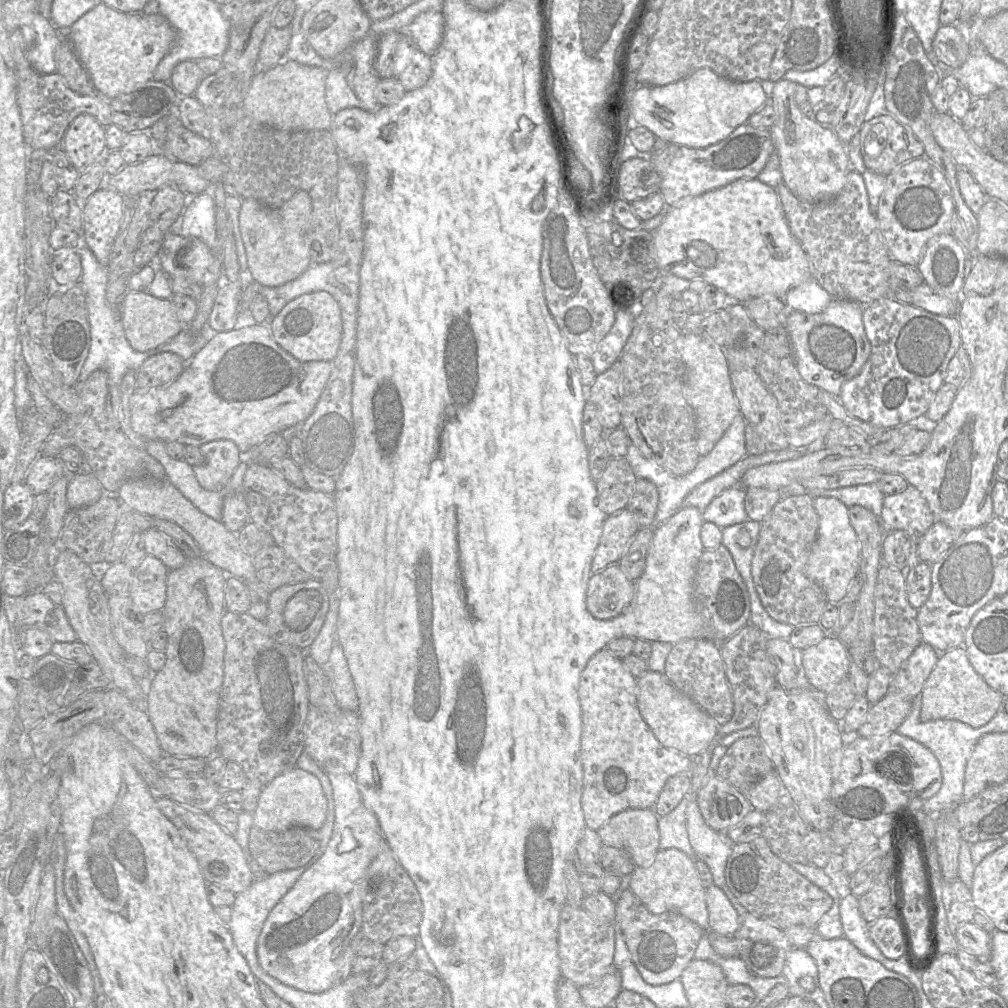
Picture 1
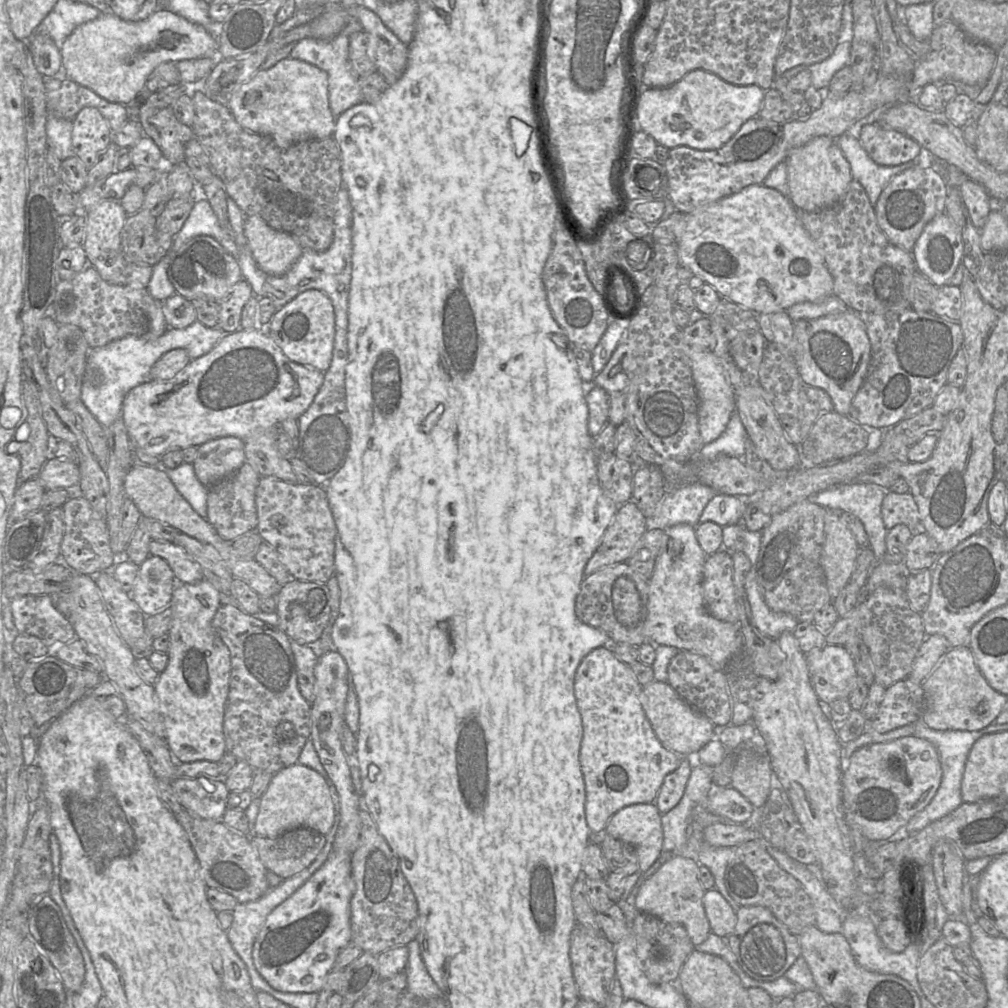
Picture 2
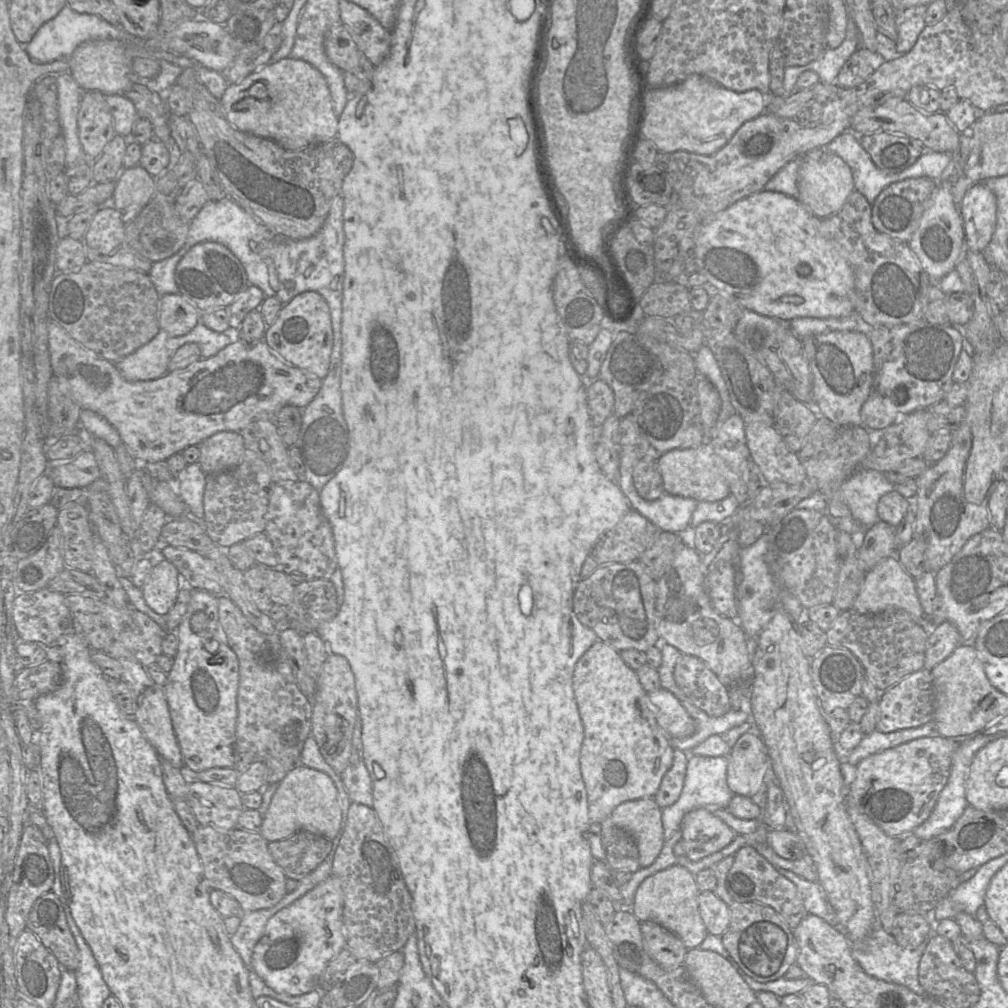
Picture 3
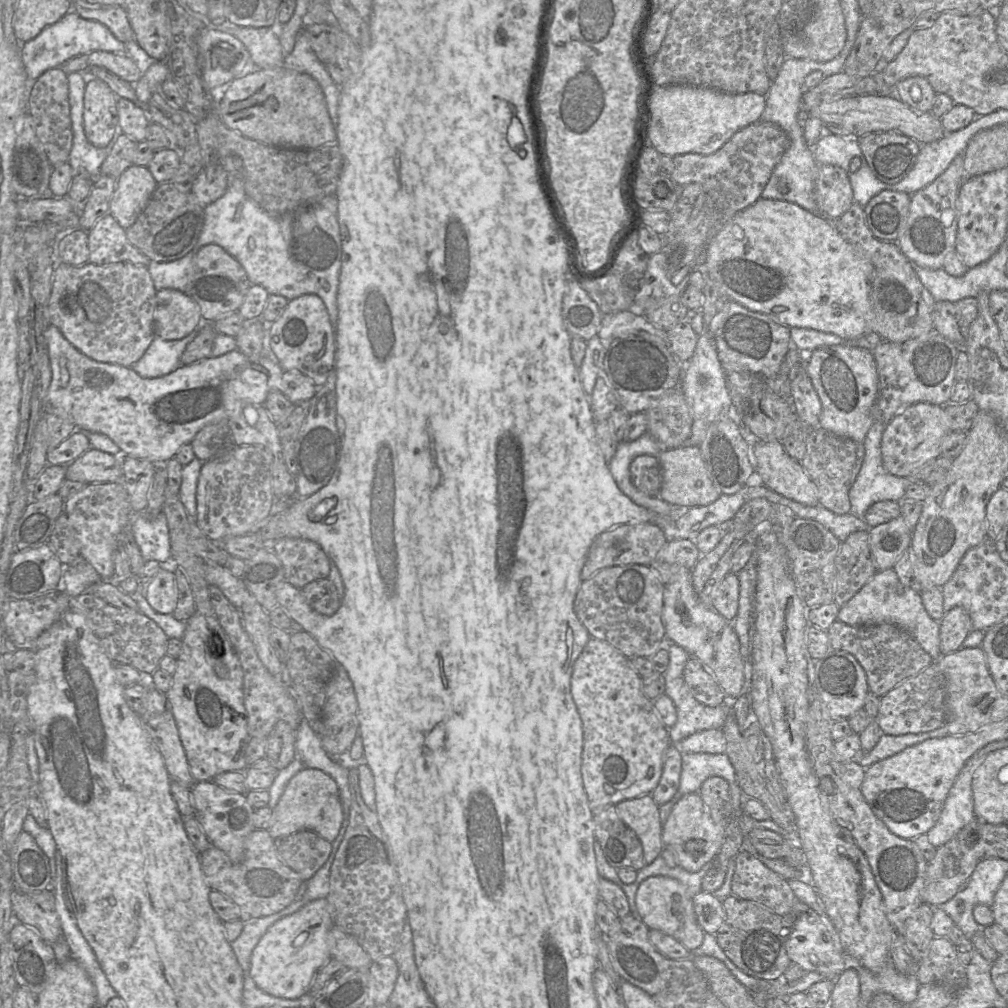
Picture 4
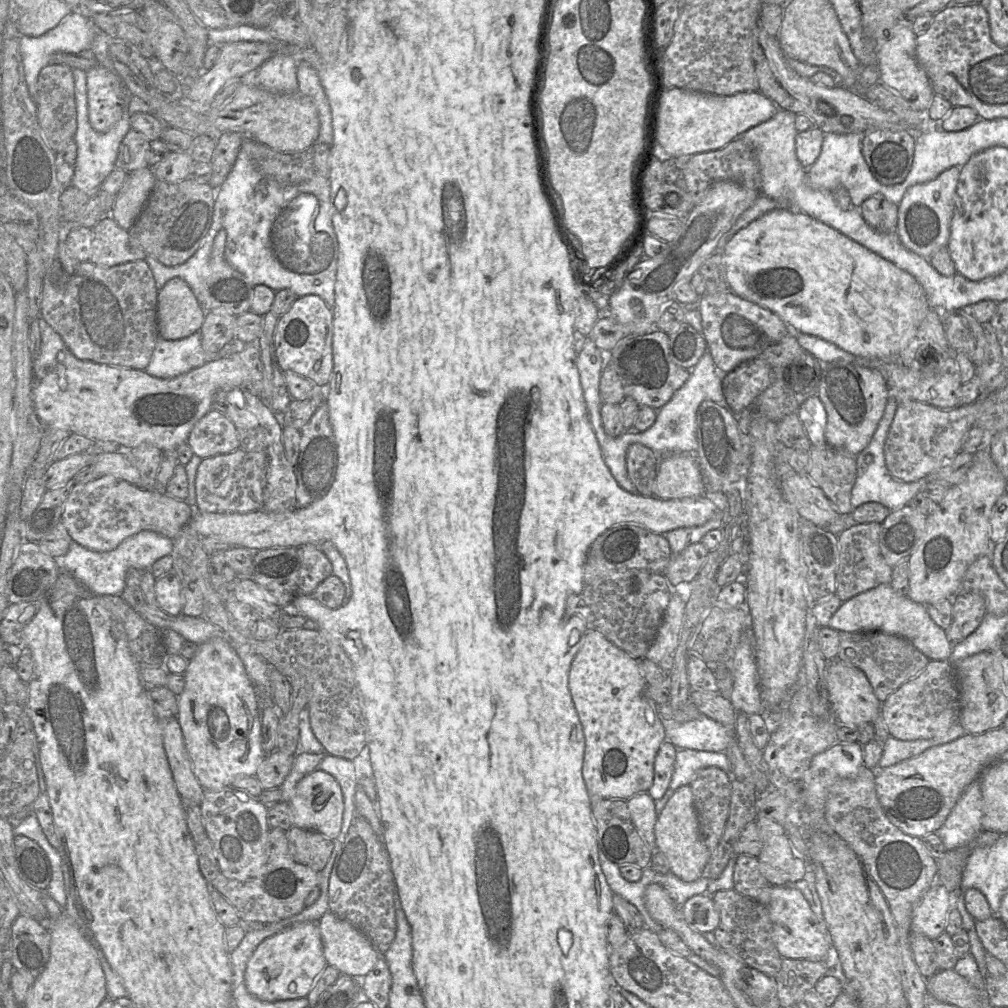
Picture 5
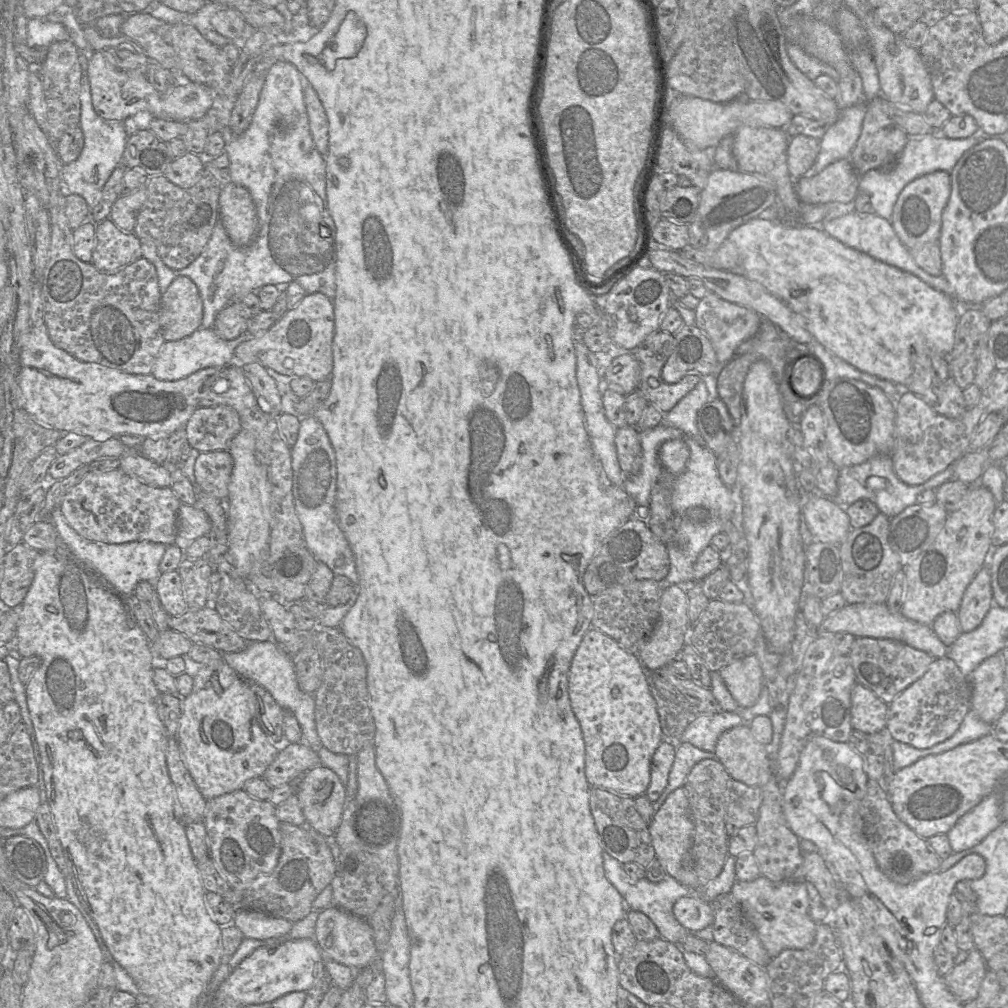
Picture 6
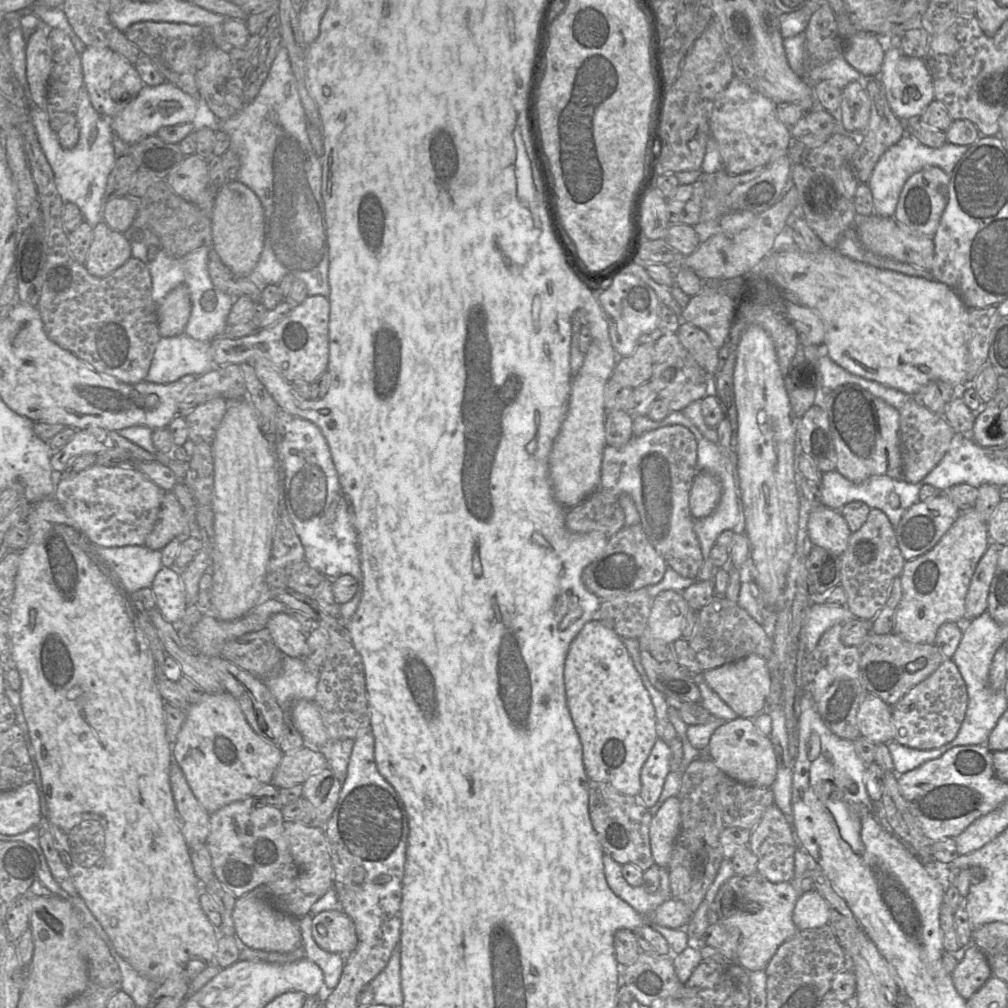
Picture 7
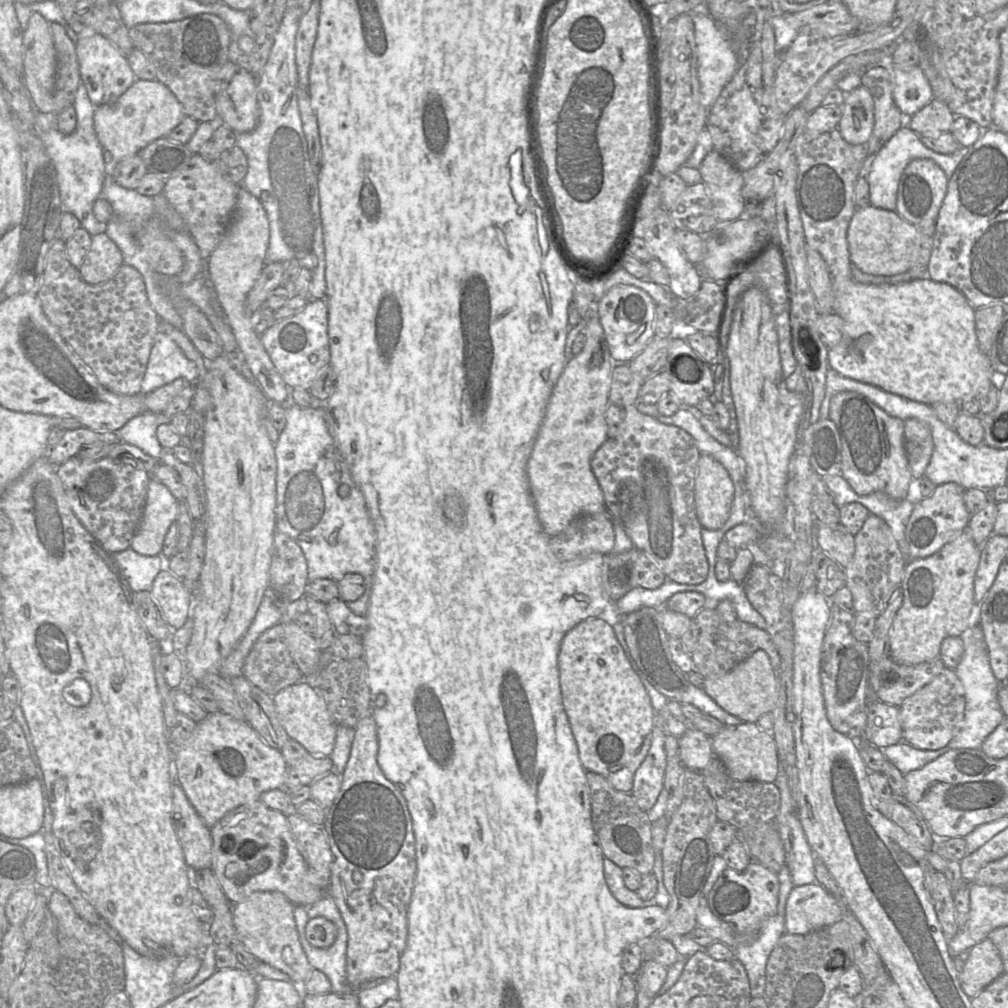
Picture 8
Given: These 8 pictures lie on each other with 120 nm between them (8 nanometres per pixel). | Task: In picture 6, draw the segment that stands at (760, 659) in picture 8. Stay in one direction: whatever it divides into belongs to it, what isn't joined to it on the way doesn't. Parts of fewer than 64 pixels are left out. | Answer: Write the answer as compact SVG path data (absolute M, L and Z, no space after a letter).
M754 654L726 665L719 674L739 706L751 707L756 703L764 678L760 662Z

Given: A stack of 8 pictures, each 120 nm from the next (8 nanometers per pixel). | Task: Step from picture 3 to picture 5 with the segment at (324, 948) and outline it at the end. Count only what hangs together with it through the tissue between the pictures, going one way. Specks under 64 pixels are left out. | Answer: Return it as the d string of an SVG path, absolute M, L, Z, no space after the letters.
M302 922L257 946L246 965L245 985L251 995L263 1001L306 997L326 965L318 922Z

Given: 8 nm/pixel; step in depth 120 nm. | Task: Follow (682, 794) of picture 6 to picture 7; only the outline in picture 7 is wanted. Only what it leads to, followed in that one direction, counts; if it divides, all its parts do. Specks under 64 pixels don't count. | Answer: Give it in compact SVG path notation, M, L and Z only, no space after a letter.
M677 796L669 797L652 817L649 828L651 852L655 864L660 867L667 868L669 864L680 821Z

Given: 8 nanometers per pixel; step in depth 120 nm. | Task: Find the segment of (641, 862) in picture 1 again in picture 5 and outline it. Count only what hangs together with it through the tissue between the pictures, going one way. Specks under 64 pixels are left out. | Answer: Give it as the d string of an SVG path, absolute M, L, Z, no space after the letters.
M640 793L627 800L634 825L647 845L656 851L655 825L657 813L655 800L649 793Z

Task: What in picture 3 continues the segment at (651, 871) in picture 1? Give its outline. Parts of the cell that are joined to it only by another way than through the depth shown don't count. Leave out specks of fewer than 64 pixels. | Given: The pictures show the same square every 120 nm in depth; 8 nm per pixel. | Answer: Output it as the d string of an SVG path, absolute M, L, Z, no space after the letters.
M673 865L647 877L639 885L632 904L632 912L640 921L657 923L673 932L689 950L698 948L708 934L699 911L696 876L682 865Z

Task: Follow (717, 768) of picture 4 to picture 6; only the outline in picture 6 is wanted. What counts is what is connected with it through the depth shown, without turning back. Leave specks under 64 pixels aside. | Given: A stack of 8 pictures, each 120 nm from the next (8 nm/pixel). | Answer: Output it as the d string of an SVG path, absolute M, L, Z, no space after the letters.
M681 742L676 749L674 762L669 774L668 784L660 798L652 803L657 812L674 790L684 787L692 768L703 759L716 758L714 752L701 750L688 742Z

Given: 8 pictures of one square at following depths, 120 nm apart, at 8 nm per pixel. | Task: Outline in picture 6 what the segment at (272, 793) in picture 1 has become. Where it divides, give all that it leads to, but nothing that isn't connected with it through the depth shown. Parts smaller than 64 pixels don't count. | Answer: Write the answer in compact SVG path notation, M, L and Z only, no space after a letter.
M321 764L308 770L300 779L296 795L306 819L306 826L332 840L341 823L342 813L347 802L345 786L331 769Z

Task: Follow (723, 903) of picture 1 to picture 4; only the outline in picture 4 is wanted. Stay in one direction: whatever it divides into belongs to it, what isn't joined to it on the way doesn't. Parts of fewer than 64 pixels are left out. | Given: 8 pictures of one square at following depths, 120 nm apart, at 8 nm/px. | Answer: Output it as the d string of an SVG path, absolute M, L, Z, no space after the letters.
M700 891L693 896L697 920L705 933L715 935L725 921L725 908L712 892Z

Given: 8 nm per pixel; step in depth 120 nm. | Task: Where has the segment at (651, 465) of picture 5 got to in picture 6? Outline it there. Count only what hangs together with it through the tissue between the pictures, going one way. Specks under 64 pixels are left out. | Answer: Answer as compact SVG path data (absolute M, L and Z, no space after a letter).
M630 425L616 428L615 446L623 473L626 476L637 474L642 462L641 430Z

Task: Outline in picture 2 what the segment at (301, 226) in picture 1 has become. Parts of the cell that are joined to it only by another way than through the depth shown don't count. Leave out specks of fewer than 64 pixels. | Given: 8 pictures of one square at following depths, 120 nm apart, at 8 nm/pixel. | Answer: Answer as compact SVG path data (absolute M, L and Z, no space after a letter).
M259 216L245 218L244 234L257 266L271 275L286 273L304 250L294 237L273 229Z

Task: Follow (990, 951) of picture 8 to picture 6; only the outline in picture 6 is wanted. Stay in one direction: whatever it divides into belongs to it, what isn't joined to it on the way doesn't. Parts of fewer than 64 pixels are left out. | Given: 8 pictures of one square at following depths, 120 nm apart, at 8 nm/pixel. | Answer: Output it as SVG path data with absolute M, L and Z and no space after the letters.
M974 948L968 952L966 960L955 964L943 980L949 990L964 1004L977 997L987 970L983 956Z

